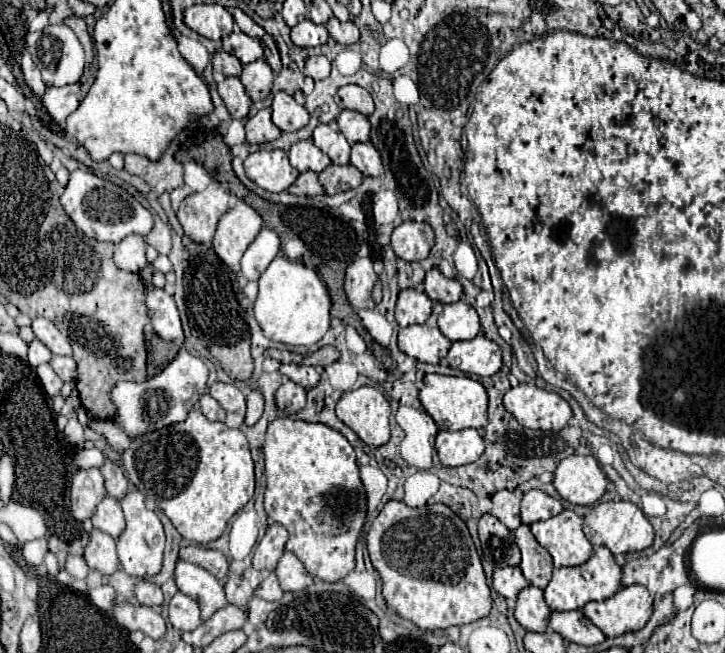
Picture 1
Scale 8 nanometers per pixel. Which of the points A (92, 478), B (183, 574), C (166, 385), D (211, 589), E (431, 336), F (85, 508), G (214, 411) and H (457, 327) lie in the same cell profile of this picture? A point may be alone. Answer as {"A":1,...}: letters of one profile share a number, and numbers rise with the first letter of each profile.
{"A":1,"B":2,"C":3,"D":2,"E":4,"F":1,"G":5,"H":6}

